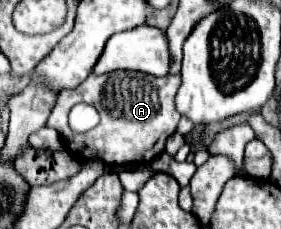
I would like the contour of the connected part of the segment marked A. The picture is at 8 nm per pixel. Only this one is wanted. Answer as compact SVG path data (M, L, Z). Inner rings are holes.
M122 70L108 74L90 74L78 88L60 92L56 106L48 118L48 126L58 130L58 134L66 142L66 148L80 160L102 156L106 164L146 164L164 152L166 140L178 130L180 116L174 108L178 84L180 76L132 76L132 72ZM80 102L92 104L100 112L100 124L84 134L72 132L72 128L68 126L68 112L74 104ZM72 142L74 146L84 146L84 150L72 148Z

